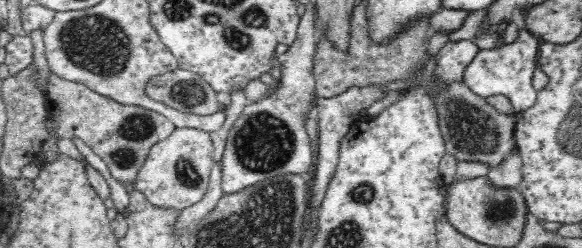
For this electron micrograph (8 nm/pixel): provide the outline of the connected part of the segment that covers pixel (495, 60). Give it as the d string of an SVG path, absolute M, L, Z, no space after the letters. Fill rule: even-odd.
M526 29L519 30L513 44L505 44L491 50L479 49L465 66L463 80L469 88L485 98L504 94L509 97L517 114L531 108L536 101L536 91L532 85L534 71L538 68L536 60L541 42Z

